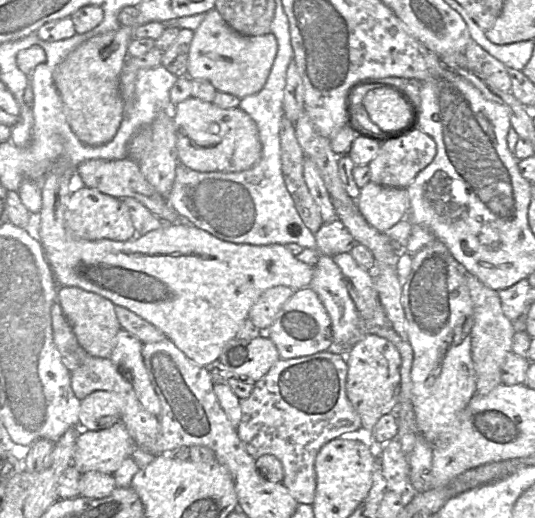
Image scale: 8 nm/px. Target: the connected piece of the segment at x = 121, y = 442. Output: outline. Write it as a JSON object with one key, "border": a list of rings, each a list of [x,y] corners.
{"border":[[[121,421],[99,431],[80,428],[72,465],[81,474],[97,471],[113,475],[122,462],[131,457],[135,447],[131,435]]]}

